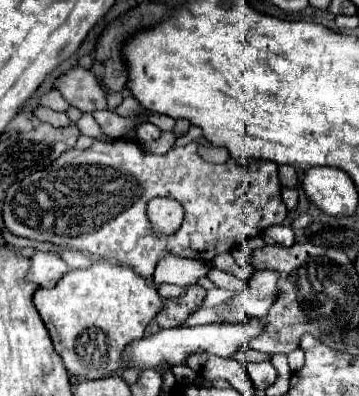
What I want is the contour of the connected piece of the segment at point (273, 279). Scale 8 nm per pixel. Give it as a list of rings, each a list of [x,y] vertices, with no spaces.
[[[259,270],[249,280],[249,290],[235,294],[233,310],[225,312],[223,322],[241,322],[245,316],[265,316],[277,300],[277,278],[275,270]]]

